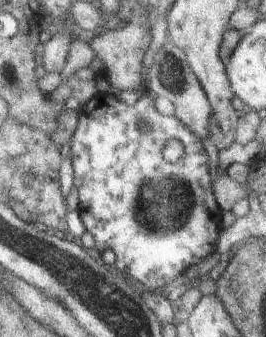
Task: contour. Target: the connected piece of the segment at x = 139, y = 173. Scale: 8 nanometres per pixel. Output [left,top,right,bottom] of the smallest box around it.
[68,89,223,292]

